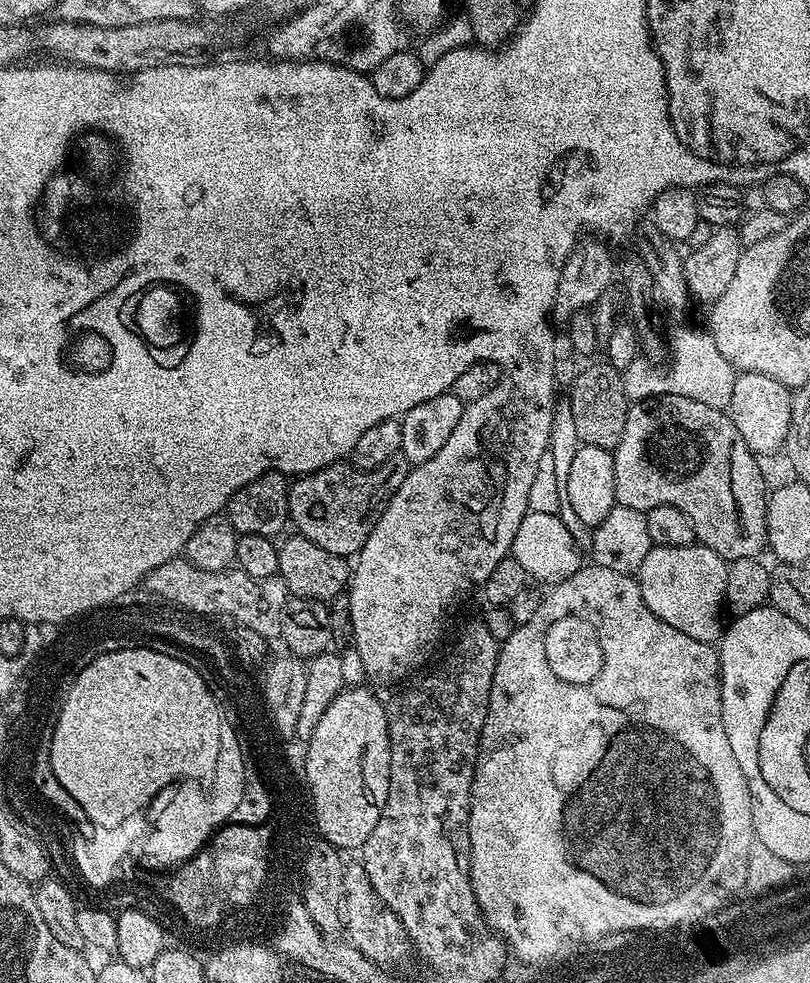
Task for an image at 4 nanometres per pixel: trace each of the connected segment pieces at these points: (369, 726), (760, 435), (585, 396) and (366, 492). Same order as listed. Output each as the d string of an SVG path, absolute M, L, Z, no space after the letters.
M345 687L344 691L330 702L326 710L326 734L332 734L334 748L332 756L326 758L326 808L322 812L314 812L314 816L322 816L319 835L332 844L333 848L363 849L364 843L374 834L374 826L378 826L378 818L386 806L386 798L390 790L390 738L388 737L388 710L385 701L375 696L373 689Z
M741 372L734 382L734 394L726 411L732 417L738 434L742 434L742 442L746 442L757 457L763 458L767 452L779 453L783 449L786 430L790 430L791 405L792 392L782 382L766 378L766 374Z
M588 362L583 365L581 373L574 379L566 399L570 404L570 412L574 416L579 443L614 450L618 446L618 442L622 442L622 429L626 427L626 414L628 413L630 401L624 389L624 378L621 369L607 362L592 363L596 362Z
M402 455L390 458L382 467L369 472L361 472L351 463L332 464L317 472L309 472L306 476L295 477L288 490L288 518L299 535L305 536L314 546L322 546L322 550L330 550L330 554L338 554L352 558L370 538L378 518L386 510L390 498L402 486L408 477L410 465Z

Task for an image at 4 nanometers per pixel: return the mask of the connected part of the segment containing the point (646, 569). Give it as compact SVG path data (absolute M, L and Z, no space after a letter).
M702 543L686 546L653 546L638 571L638 583L646 606L662 622L698 638L698 642L715 645L722 636L720 612L724 608L724 591L728 564L714 550Z

